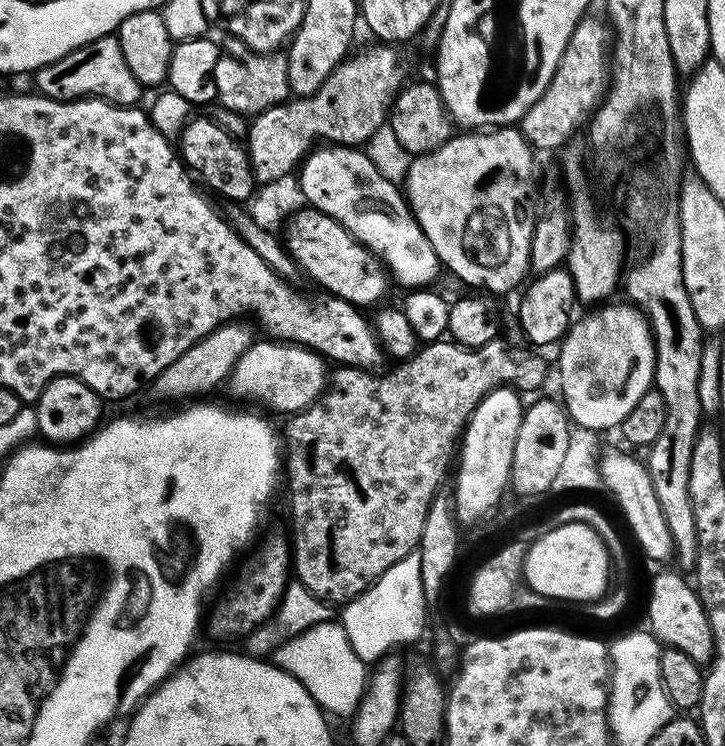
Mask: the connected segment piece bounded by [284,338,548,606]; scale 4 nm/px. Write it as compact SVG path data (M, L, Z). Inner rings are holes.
M441 338L428 343L417 351L410 360L401 360L389 372L381 371L380 380L377 373L355 366L340 366L331 373L330 387L316 403L304 408L301 412L287 417L288 425L284 428L284 440L288 443L288 488L292 491L292 520L296 523L296 540L294 536L294 576L304 583L305 593L317 600L326 600L336 606L343 606L348 601L361 595L382 573L394 566L400 559L417 551L423 538L423 527L426 526L427 512L434 508L432 499L444 480L444 455L448 448L457 445L480 400L496 388L511 386L521 393L532 392L544 384L548 368L540 356L532 352L523 352L520 348L511 348L504 340L488 339L477 348L469 348L448 338Z

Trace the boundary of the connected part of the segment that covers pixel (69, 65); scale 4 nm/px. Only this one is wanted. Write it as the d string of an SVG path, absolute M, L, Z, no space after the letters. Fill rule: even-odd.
M114 34L100 37L89 43L85 49L79 48L67 55L67 57L47 64L35 71L35 88L41 95L57 99L61 96L64 101L90 96L104 99L117 104L120 107L135 107L139 102L143 87L137 82L125 59L122 58L121 46ZM80 71L82 77L74 72Z

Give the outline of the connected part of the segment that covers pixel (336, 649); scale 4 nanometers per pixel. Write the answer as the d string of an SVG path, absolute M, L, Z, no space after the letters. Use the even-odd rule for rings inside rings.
M335 619L322 621L302 630L297 636L281 641L270 655L271 663L290 674L314 698L325 713L351 718L364 696L366 664L351 648L350 638L340 622Z

